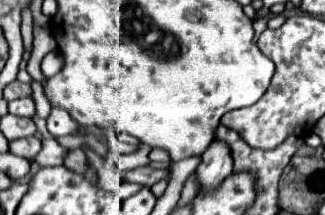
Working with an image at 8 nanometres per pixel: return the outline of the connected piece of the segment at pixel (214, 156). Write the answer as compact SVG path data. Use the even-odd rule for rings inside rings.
M213 141L201 159L203 161L195 171L199 191L213 191L219 183L223 183L223 179L227 179L229 173L233 173L231 151L223 141Z

